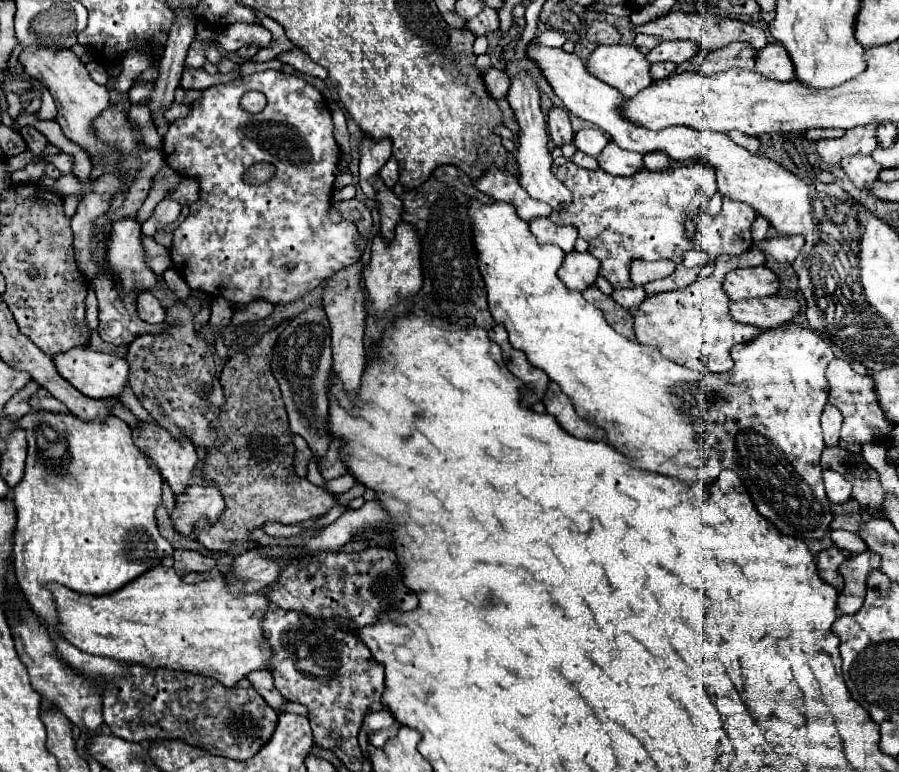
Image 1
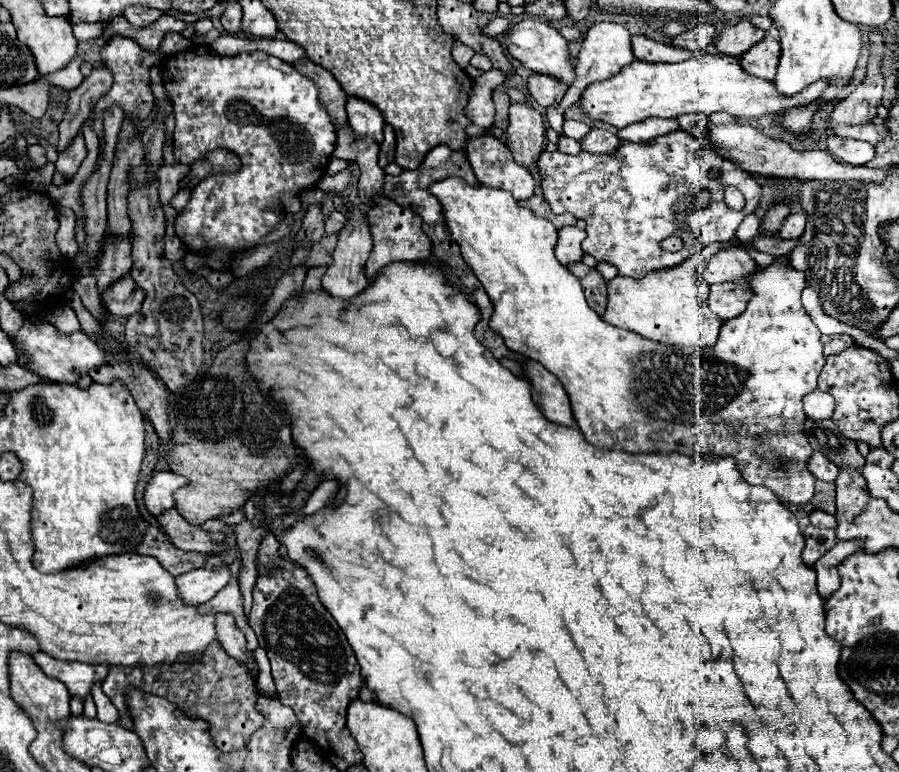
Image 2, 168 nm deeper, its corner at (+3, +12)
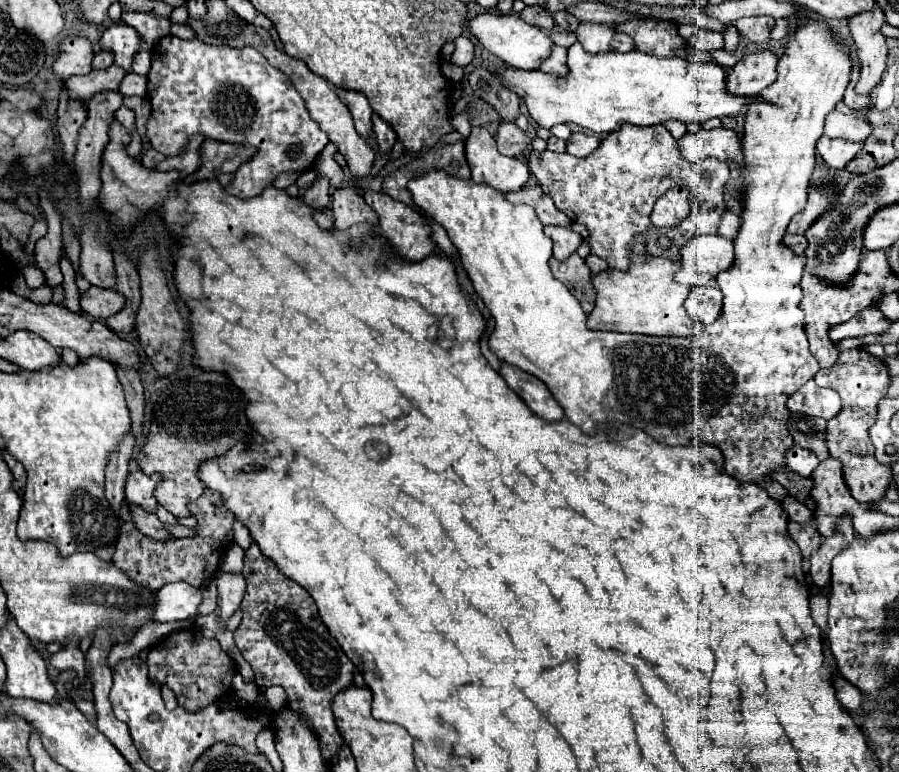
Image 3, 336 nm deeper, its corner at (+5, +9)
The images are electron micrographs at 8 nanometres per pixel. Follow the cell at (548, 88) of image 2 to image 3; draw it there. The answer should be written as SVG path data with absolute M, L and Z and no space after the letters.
M554 46L554 50L552 50L550 58L546 58L546 62L542 62L540 70L548 72L548 74L556 74L556 76L564 76L564 74L568 74L566 54L568 54L568 50L566 50L566 48Z

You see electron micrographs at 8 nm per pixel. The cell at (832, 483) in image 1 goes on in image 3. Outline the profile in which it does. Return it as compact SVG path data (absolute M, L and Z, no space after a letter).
M794 444L794 446L790 446L790 448L786 450L786 466L788 466L792 472L798 472L800 476L810 478L812 470L818 466L818 462L820 462L820 460L816 458L814 452L810 452L810 450L806 450L806 448L798 446L798 444Z

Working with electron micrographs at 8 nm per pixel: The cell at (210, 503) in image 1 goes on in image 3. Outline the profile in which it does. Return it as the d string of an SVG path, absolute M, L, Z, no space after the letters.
M130 472L126 478L126 486L124 486L124 494L126 494L126 502L134 502L138 506L142 506L148 512L154 512L158 502L154 498L154 488L160 482L160 478L154 476L146 476L142 472Z

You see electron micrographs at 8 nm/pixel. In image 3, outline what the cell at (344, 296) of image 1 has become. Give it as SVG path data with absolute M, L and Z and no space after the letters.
M356 186L334 190L332 216L334 216L334 226L338 230L346 230L358 222L378 224L374 210L364 202L364 198L360 196L360 190Z

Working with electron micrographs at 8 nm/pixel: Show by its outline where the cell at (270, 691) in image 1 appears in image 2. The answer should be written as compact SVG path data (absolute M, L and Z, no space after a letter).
M220 613L216 617L216 629L218 629L218 639L220 645L226 649L226 653L230 657L234 657L236 661L240 661L242 665L248 667L248 673L256 679L258 677L258 667L256 667L256 659L254 653L248 649L246 645L246 637L244 633L236 627L234 617L228 613Z

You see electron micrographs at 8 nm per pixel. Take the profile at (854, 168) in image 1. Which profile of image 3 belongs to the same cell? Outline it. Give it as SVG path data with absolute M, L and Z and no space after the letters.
M822 136L816 144L816 150L818 154L822 156L822 160L832 166L832 168L844 168L860 150L862 150L862 144L858 142L846 142L846 140L832 140L828 136Z

